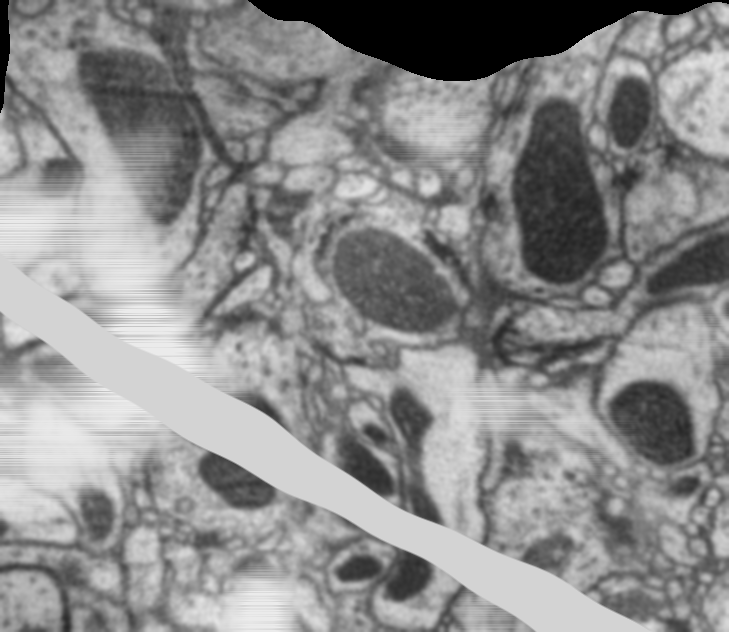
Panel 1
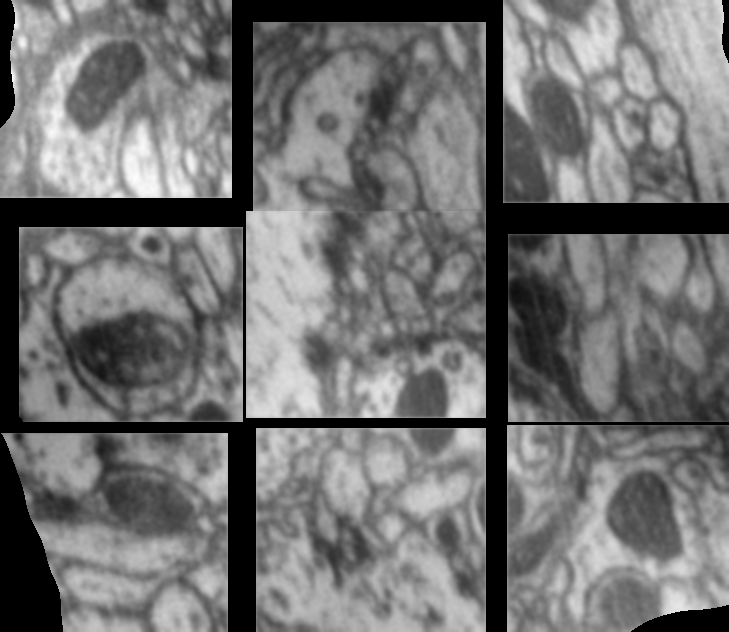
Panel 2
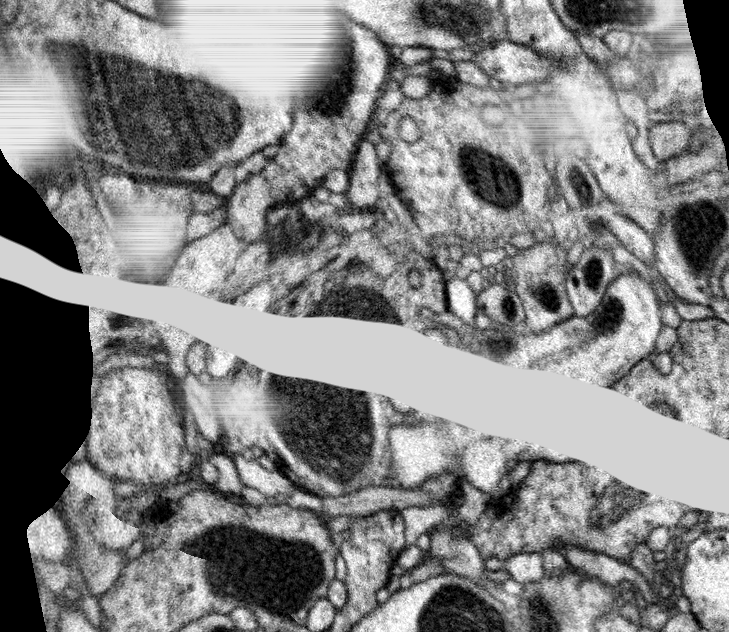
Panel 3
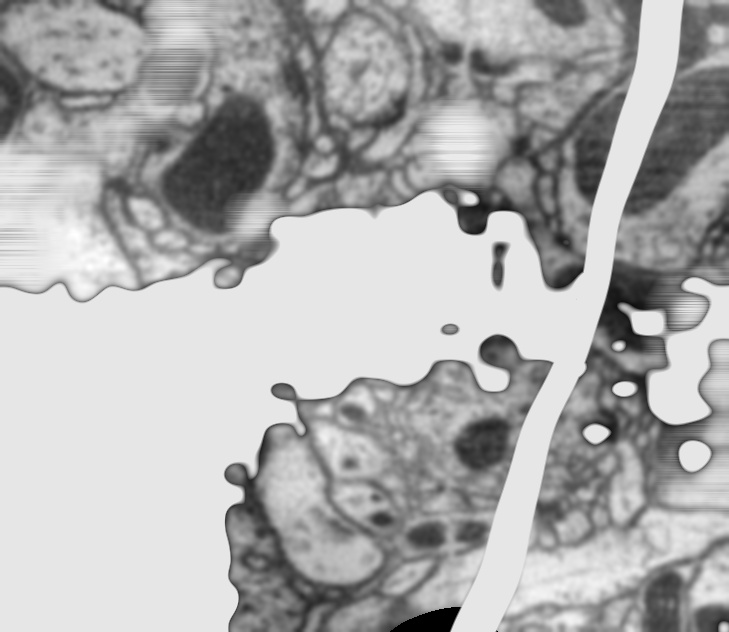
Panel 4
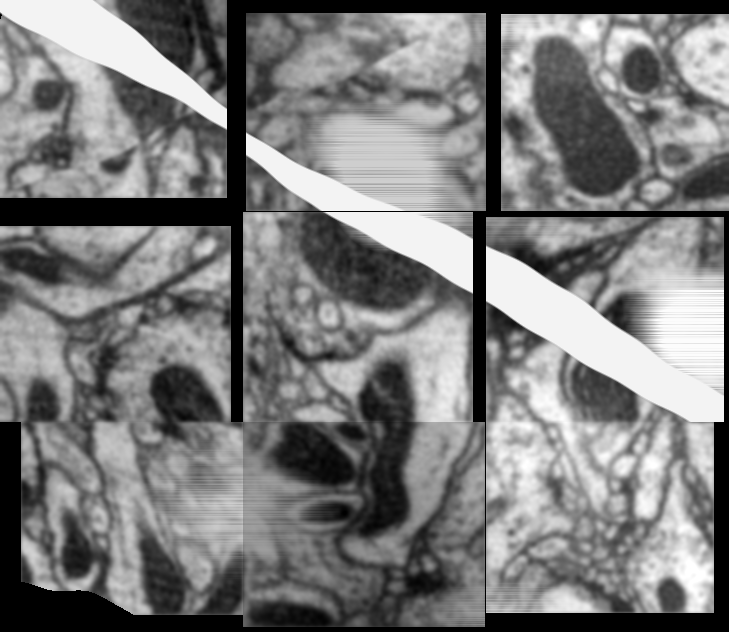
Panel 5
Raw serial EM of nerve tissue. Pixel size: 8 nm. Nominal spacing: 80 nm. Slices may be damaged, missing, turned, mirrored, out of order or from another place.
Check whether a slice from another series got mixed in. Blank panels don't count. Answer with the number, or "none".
2

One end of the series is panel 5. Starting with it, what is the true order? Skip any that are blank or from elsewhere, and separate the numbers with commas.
5, 1, 3, 4

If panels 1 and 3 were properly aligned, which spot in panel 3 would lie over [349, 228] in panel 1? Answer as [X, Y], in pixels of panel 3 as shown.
[303, 305]

